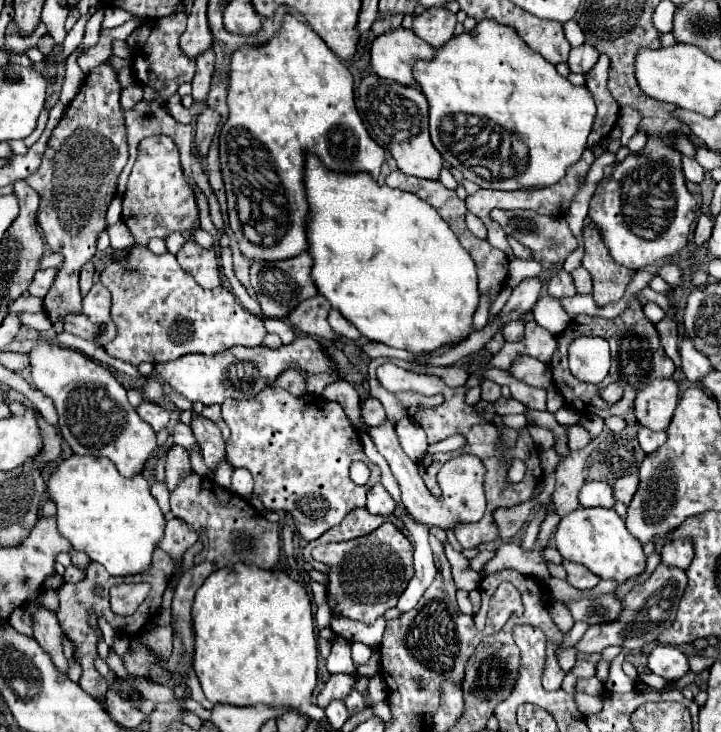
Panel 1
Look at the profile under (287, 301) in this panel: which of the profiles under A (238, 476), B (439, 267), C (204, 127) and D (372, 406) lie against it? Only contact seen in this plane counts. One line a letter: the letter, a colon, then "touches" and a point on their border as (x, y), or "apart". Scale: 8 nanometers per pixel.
A: apart
B: touches (310, 272)
C: apart
D: apart

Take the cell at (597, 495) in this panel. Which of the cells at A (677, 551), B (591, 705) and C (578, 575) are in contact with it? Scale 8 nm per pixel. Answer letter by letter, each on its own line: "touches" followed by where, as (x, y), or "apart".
A: apart
B: apart
C: apart

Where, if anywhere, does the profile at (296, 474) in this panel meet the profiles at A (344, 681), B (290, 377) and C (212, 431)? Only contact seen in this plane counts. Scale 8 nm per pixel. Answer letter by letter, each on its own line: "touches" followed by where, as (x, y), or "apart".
A: apart
B: touches (288, 391)
C: touches (225, 451)

